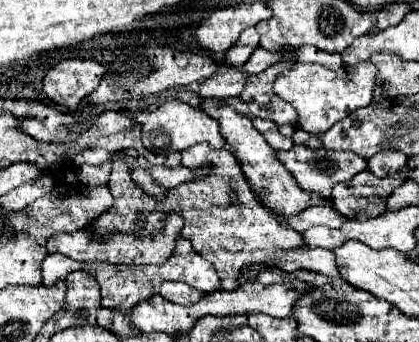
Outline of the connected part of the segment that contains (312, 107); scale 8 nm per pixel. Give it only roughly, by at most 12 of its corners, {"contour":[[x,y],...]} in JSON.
{"contour":[[372,62],[296,64],[274,92],[322,134],[370,104]]}

